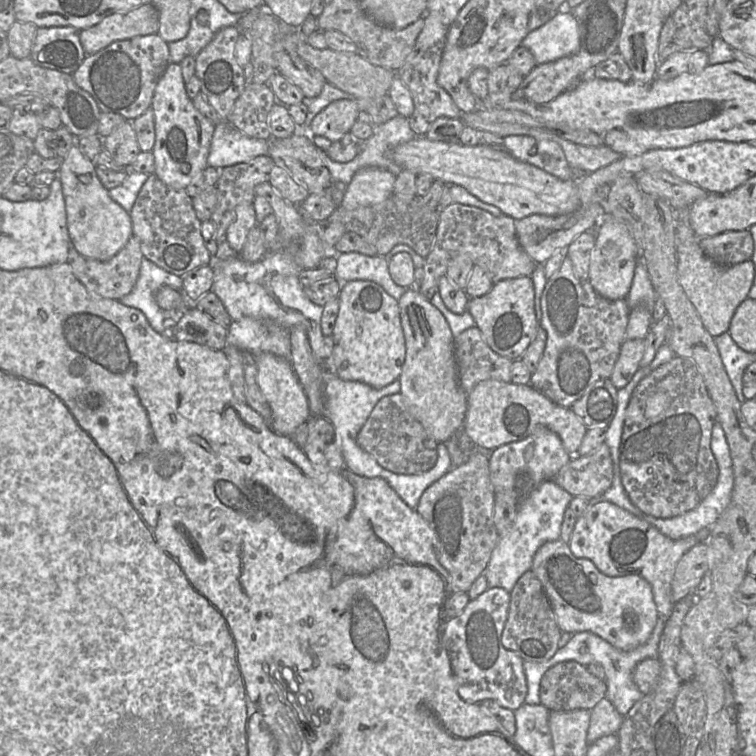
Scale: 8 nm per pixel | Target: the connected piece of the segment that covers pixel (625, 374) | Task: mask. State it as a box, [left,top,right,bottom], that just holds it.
[610,339,646,389]

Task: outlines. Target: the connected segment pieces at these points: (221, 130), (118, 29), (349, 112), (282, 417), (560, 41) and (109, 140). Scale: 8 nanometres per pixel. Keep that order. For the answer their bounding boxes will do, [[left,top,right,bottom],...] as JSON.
[[207,121,270,169],[79,3,159,55],[308,99,360,142],[256,352,312,437],[522,11,580,65],[103,120,142,166]]

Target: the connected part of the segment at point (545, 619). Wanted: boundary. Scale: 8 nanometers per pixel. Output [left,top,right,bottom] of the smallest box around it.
[501,571,562,662]

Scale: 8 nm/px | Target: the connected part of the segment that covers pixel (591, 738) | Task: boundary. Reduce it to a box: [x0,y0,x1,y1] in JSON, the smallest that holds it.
[587,698,623,745]

